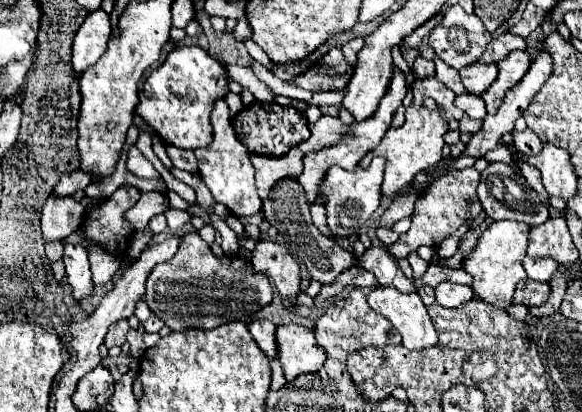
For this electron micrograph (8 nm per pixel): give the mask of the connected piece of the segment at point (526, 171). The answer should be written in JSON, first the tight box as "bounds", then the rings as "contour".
{"bounds":[518,159,548,207],"contour":[[[518,159],[518,167],[520,167],[520,175],[526,179],[526,183],[540,195],[542,203],[548,207],[548,195],[546,195],[546,191],[544,191],[544,185],[542,185],[542,179],[540,179],[540,175],[538,175],[538,169],[534,169],[534,167],[528,165],[528,163],[522,163],[522,159]]]}

